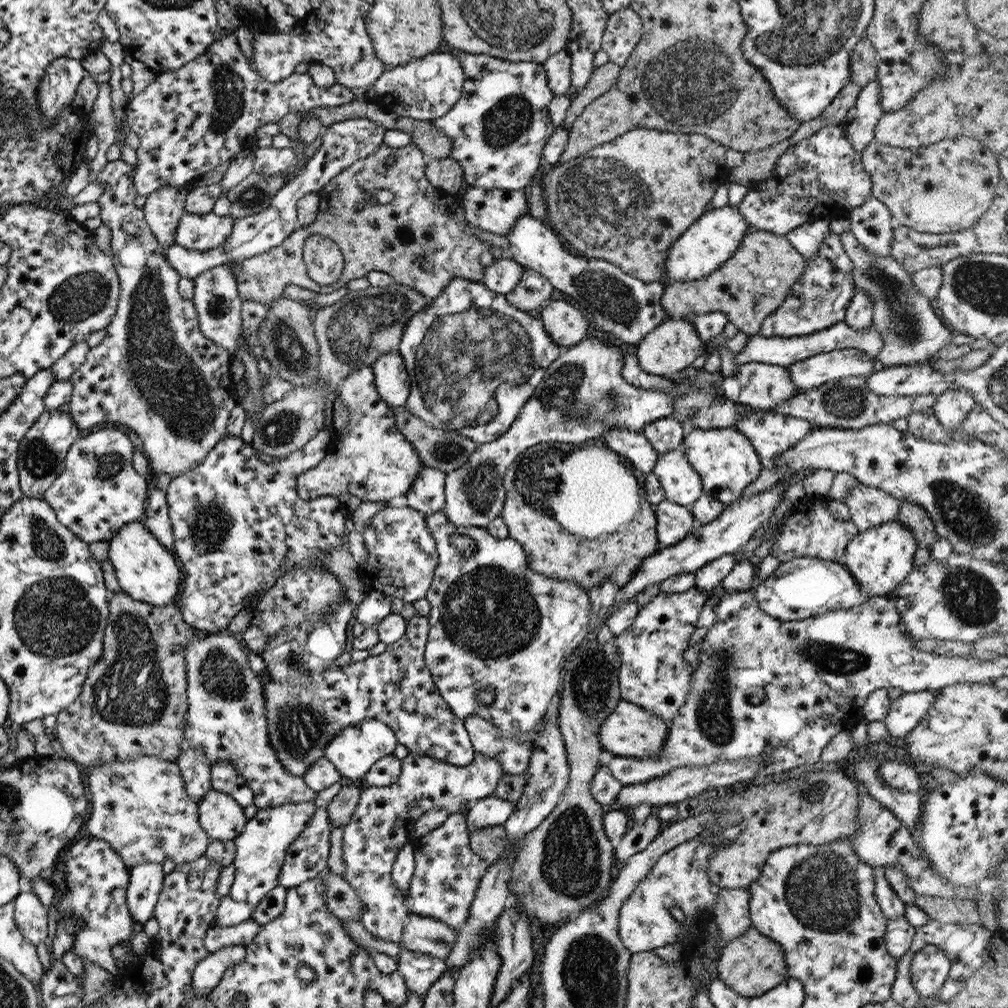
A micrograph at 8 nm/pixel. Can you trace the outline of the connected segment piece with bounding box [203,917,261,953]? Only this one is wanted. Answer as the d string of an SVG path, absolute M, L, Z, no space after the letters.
M251 917L236 926L210 927L206 931L203 943L209 953L225 946L246 946L260 930L261 925Z

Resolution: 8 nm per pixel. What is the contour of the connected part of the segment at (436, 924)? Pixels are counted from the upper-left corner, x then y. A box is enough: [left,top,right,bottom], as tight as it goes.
[401,913,457,959]

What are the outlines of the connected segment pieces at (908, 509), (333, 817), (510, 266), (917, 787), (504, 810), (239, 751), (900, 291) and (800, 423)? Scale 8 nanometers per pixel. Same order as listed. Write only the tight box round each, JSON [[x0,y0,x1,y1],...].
[[898,501,938,549],[326,782,363,830],[483,255,523,296],[879,760,921,793],[465,794,514,831],[185,632,315,810],[839,232,955,366],[733,409,815,460]]

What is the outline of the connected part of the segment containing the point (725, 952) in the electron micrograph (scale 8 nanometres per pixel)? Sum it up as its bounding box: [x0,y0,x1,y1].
[717,926,787,998]

